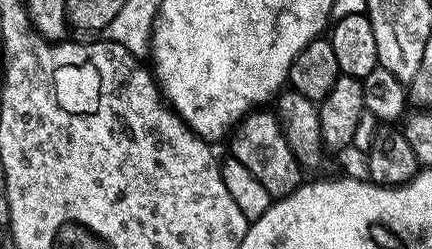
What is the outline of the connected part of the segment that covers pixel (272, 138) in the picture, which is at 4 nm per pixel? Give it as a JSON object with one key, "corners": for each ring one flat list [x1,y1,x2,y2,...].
{"corners":[[256,109,244,116,230,132,232,139,231,158,242,161,262,186,266,193,270,193,273,200,284,199,287,195,293,195,302,182,302,165,296,160,296,155,290,149,290,145,284,136,284,128,275,114,268,109]]}

